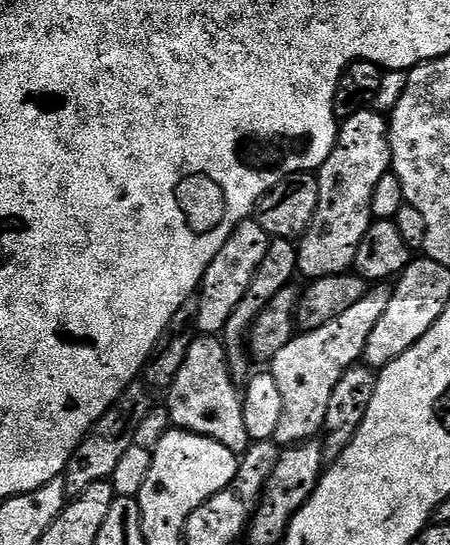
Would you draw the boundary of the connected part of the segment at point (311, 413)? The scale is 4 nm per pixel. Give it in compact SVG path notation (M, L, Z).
M386 284L371 285L362 300L324 324L324 328L295 333L294 338L276 352L268 364L268 373L276 380L284 403L280 425L273 437L279 447L297 446L299 442L308 442L321 435L332 392L336 384L340 384L340 376L344 376L350 366L359 365L372 328L376 328L380 316L388 309L390 291L391 287Z

